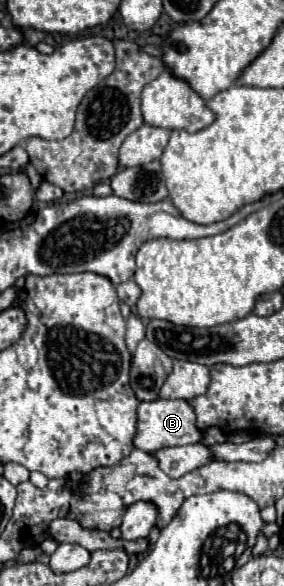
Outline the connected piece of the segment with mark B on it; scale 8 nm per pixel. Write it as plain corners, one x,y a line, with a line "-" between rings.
158,399
150,403
138,405
138,431
134,437
134,445
142,451
156,453
164,447
176,445
192,445
202,441
202,431
196,427
194,407
184,399

